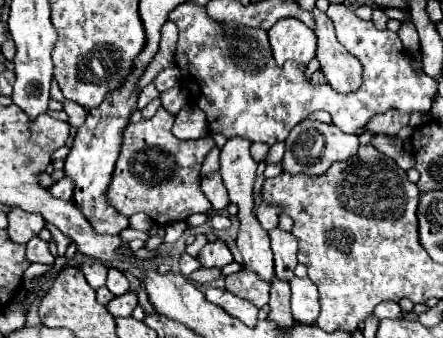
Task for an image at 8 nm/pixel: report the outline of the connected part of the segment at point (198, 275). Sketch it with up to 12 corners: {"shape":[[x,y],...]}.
{"shape":[[198,268],[190,274],[196,284],[216,280],[222,272],[218,268]]}

